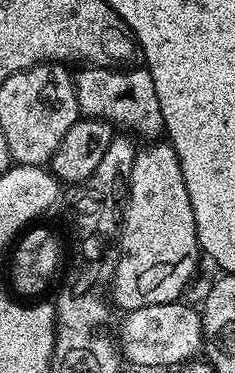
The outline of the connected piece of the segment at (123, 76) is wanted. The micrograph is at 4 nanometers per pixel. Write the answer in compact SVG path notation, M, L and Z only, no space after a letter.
M91 65L78 69L81 71L76 71L73 79L78 111L86 118L103 118L113 123L118 131L128 132L138 139L160 139L165 125L163 112L159 112L159 96L155 96L155 80L151 80L148 70L133 69Z

